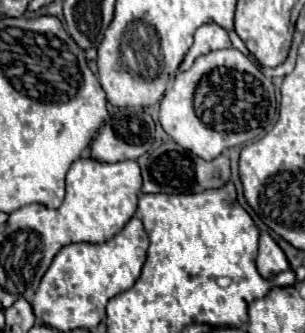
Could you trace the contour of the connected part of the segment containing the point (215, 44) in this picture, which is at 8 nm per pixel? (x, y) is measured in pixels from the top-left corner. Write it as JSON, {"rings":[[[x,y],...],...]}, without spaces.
{"rings":[[[204,24],[196,30],[194,34],[194,44],[192,48],[188,50],[188,54],[184,56],[180,68],[176,74],[180,72],[186,72],[192,62],[202,56],[202,54],[208,54],[208,52],[214,52],[214,50],[222,50],[222,48],[230,48],[230,38],[228,38],[228,32],[224,28],[220,28],[218,24]]]}

